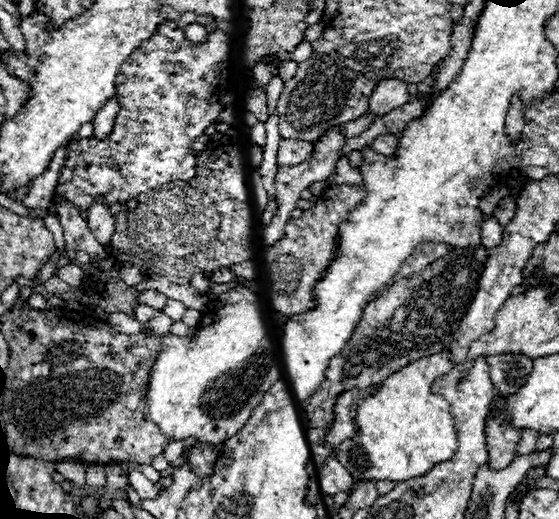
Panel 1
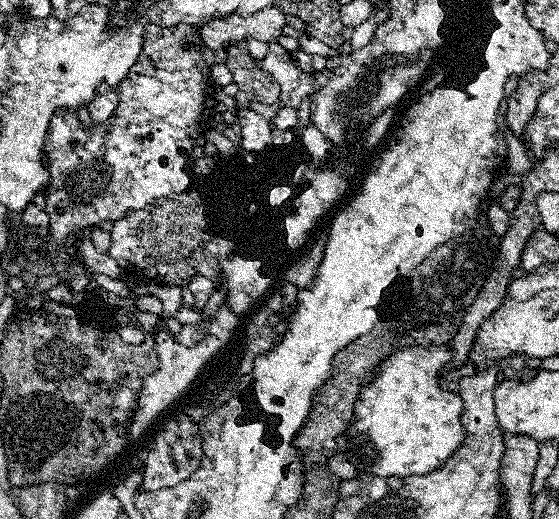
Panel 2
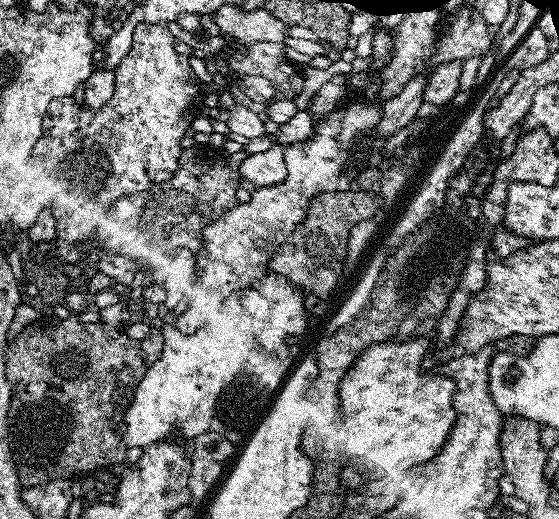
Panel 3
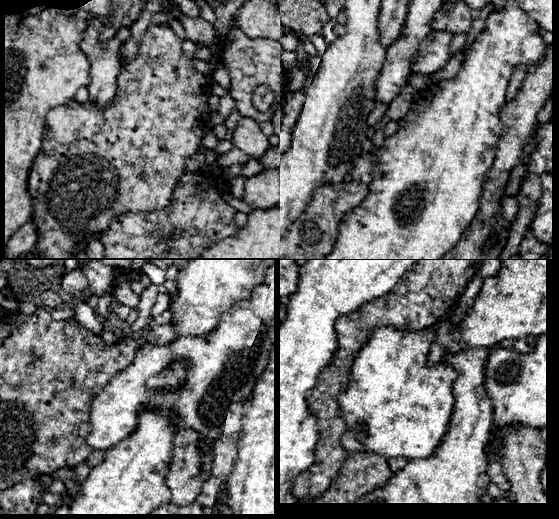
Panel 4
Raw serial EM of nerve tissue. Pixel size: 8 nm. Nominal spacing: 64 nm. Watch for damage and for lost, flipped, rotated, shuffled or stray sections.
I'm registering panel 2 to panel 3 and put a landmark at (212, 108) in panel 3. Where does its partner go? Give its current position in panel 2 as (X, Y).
(226, 114)

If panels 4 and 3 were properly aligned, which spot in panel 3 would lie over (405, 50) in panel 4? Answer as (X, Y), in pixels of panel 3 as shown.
(424, 75)

